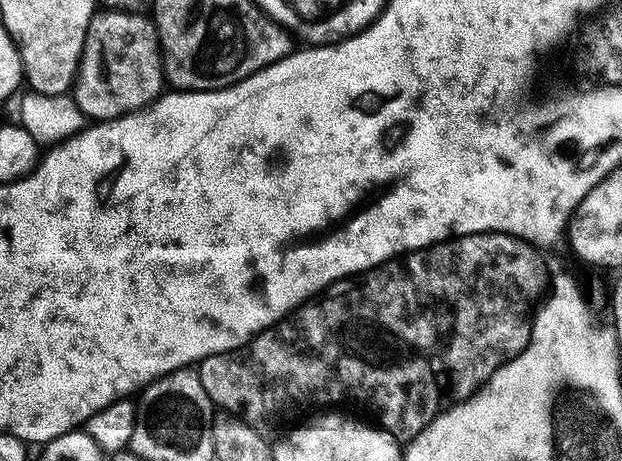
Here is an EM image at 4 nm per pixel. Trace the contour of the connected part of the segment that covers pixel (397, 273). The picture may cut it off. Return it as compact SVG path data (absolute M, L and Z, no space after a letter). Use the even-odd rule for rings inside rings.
M487 231L473 235L457 235L454 239L444 239L441 243L435 243L433 247L424 247L420 251L413 251L399 261L383 263L377 267L371 267L369 271L362 271L358 275L339 279L337 283L332 283L320 292L317 298L306 300L302 306L295 307L285 319L279 319L274 325L270 325L265 331L255 335L245 347L239 347L236 351L227 351L226 353L214 353L210 357L201 359L198 364L198 374L202 381L202 389L206 389L210 401L221 412L235 416L255 428L259 428L260 423L268 423L271 419L284 419L287 415L302 410L304 402L309 399L310 402L317 403L320 407L326 406L327 403L365 403L380 418L377 419L379 426L383 427L385 431L389 431L401 441L413 439L418 433L422 433L422 429L426 429L426 425L433 417L440 414L449 405L462 403L471 395L475 395L484 386L484 382L503 363L508 363L526 349L528 338L532 336L530 312L537 300L545 294L550 283L548 267L540 255L543 254L524 239L513 235L501 235L497 231ZM496 291L500 294L504 291L524 291L524 307L511 307L508 305L509 299L504 297L496 299Z

